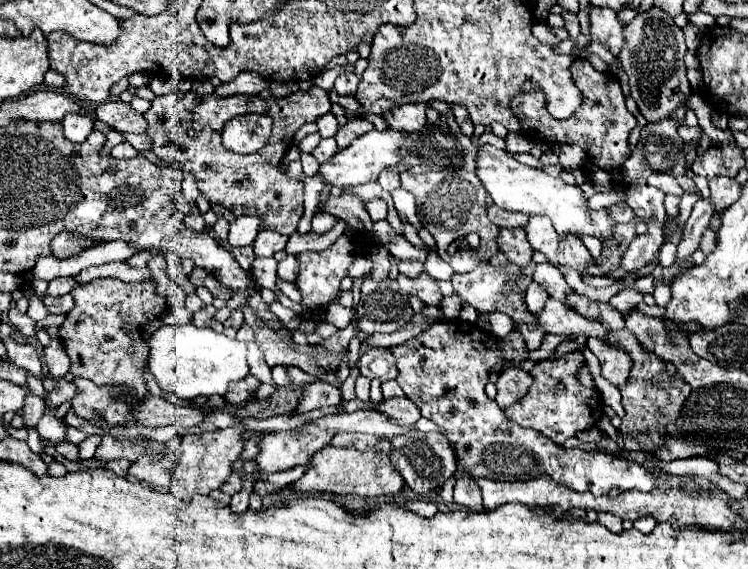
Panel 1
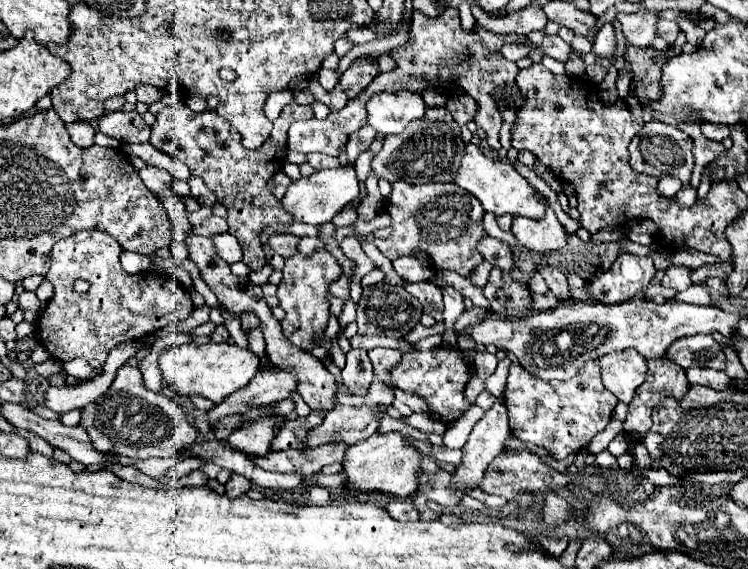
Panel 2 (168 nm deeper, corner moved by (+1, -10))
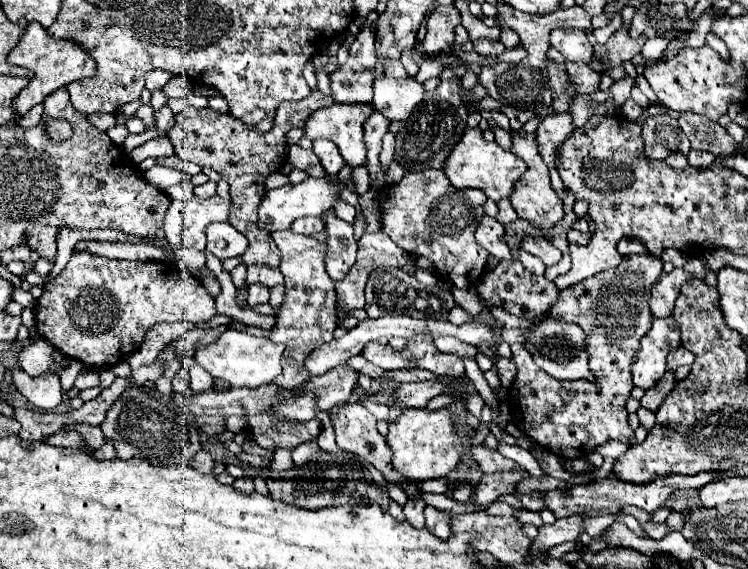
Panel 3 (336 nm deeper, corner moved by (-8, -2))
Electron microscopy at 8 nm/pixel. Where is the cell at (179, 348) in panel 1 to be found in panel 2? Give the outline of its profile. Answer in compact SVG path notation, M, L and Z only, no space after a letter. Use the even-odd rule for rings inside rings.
M182 344L170 348L166 354L158 358L158 366L162 370L164 380L172 386L174 392L184 396L204 396L214 404L220 404L232 392L244 388L254 374L260 370L260 358L250 348L240 348L236 344Z

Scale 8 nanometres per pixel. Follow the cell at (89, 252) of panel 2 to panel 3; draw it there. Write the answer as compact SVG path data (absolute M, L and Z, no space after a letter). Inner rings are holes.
M73 250L71 260L57 278L45 284L43 296L35 306L35 330L41 338L57 346L65 356L77 358L89 368L103 368L117 364L133 354L145 330L157 322L207 322L217 314L215 300L205 286L175 262L131 262L91 254L87 250Z

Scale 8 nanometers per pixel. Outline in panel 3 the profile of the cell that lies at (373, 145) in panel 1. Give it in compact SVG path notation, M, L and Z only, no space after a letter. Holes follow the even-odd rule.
M309 176L301 184L287 184L283 188L269 190L259 208L259 228L267 230L267 232L289 230L291 222L297 218L321 216L325 210L333 208L335 200L341 196L341 192L343 192L343 184L341 184L339 176L323 176L323 178Z

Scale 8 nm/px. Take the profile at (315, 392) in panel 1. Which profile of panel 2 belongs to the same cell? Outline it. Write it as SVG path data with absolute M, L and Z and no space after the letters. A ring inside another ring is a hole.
M312 410L310 416L306 418L298 418L298 420L286 420L284 426L280 428L280 432L276 434L276 438L272 440L272 450L288 450L288 448L296 448L296 450L306 450L306 432L318 424L322 424L324 416L322 412Z

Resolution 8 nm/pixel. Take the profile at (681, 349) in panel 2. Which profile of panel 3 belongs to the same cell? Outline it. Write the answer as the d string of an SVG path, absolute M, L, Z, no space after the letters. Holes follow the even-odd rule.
M679 346L679 348L673 348L667 356L667 368L679 368L679 366L685 366L685 364L693 364L695 360L695 354L689 352L687 348Z

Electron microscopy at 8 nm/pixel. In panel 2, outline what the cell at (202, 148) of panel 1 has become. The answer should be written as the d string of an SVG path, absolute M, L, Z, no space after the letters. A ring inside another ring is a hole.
M176 102L174 106L156 114L156 124L152 126L150 144L160 152L180 160L190 168L190 174L202 178L206 186L216 194L216 198L228 208L228 226L230 232L238 238L244 258L242 262L250 270L260 270L266 266L266 258L260 246L260 232L268 226L292 224L290 214L282 208L280 200L276 200L266 182L284 166L286 162L286 132L292 122L300 118L312 118L312 106L288 104L282 108L278 120L274 122L272 136L256 150L248 150L240 142L240 134L230 128L226 120L222 120L216 112L192 112L186 104Z

